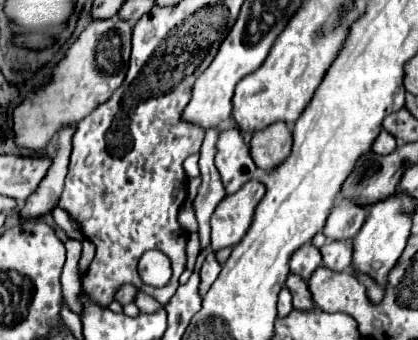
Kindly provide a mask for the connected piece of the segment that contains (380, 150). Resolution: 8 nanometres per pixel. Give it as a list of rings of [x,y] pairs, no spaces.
[[[381,132],[377,138],[375,138],[375,144],[373,144],[373,152],[375,154],[389,154],[389,152],[393,152],[395,150],[395,138],[389,134],[389,132]]]

